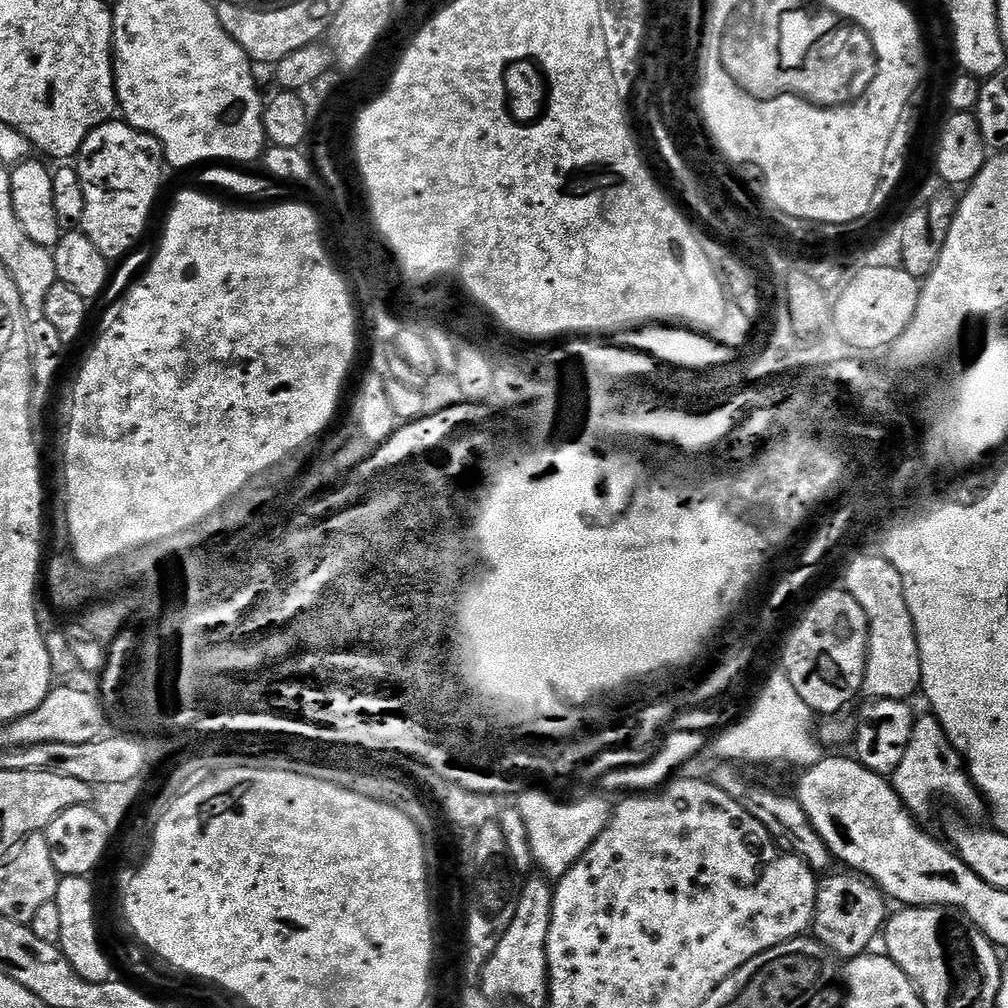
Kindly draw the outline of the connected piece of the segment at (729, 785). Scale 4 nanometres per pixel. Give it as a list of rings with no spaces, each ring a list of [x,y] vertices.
[[[720,762],[717,765],[712,776],[710,775],[710,783],[718,786],[722,794],[730,794],[730,798],[734,798],[734,802],[738,802],[738,806],[742,806],[746,814],[758,818],[758,822],[766,826],[766,830],[772,835],[773,842],[780,847],[781,852],[793,852],[795,856],[806,861],[812,867],[812,871],[817,874],[827,873],[831,869],[828,867],[834,864],[832,852],[826,846],[826,842],[822,842],[822,834],[814,830],[806,810],[802,810],[800,801],[795,795],[783,796],[780,792],[755,784],[754,781],[748,780],[746,773],[736,769],[739,767],[735,763]]]

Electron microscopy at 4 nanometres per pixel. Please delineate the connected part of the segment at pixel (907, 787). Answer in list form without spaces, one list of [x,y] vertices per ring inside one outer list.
[[[931,714],[917,715],[913,719],[906,754],[902,754],[902,762],[898,762],[898,770],[892,773],[890,783],[905,808],[917,818],[930,815],[932,807],[939,800],[953,804],[965,821],[980,822],[986,816],[986,801],[968,775],[966,761],[956,753],[955,746],[946,738],[942,726]]]

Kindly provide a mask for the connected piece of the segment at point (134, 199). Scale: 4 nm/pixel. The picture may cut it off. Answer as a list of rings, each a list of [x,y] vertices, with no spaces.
[[[113,118],[95,128],[82,142],[74,157],[74,167],[86,197],[86,214],[82,214],[79,231],[94,242],[95,248],[110,262],[120,260],[140,240],[148,228],[160,179],[166,161],[164,147],[150,134],[130,126],[123,119]]]

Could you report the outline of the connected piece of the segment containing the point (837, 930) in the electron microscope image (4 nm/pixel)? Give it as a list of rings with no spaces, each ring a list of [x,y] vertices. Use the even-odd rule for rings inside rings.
[[[844,872],[837,876],[825,875],[817,883],[816,913],[812,919],[811,931],[833,957],[841,956],[841,961],[847,962],[856,956],[865,955],[875,940],[877,943],[890,911],[884,893],[871,880],[859,874]]]

